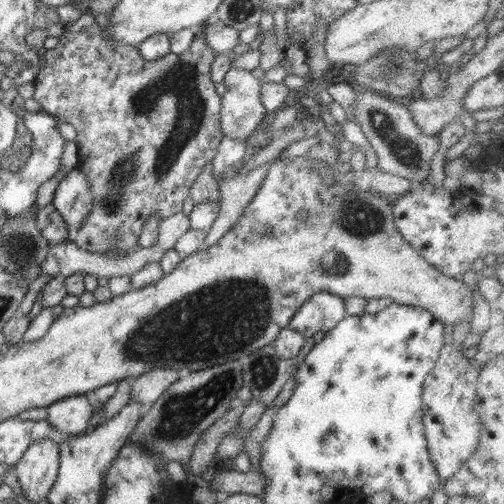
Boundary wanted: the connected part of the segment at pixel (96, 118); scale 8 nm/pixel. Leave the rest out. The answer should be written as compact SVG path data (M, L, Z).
M89 14L81 15L78 20L64 27L57 45L46 51L43 68L34 82L33 99L42 107L42 112L54 116L61 123L72 124L76 129L78 134L74 141L78 147L76 168L86 174L86 178L90 182L90 192L92 192L91 212L86 216L82 227L78 227L78 230L71 235L72 241L78 245L78 248L92 253L116 252L118 257L124 256L140 247L138 238L140 238L142 226L146 224L150 216L156 215L160 219L166 219L182 212L190 186L196 182L196 178L204 170L204 166L211 164L213 158L216 157L220 142L225 138L220 123L221 98L215 91L215 84L211 78L211 64L214 62L215 56L214 50L206 43L206 23L200 24L198 28L194 29L194 40L188 51L182 52L182 54L170 52L162 58L149 61L140 55L137 46L116 43L110 39L106 35L106 31L102 30L100 24L96 22L94 16Z

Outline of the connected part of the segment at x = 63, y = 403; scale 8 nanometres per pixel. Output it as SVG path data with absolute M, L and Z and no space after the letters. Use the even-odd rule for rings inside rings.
M88 395L64 397L47 406L47 413L45 420L61 433L77 435L84 432L92 419L93 400Z

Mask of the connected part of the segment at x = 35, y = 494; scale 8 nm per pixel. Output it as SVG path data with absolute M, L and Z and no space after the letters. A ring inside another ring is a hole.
M40 438L38 442L32 442L20 457L17 465L14 467L16 476L24 492L24 498L30 502L38 502L47 498L48 492L51 491L52 484L56 482L59 470L59 444L56 444L52 438Z

